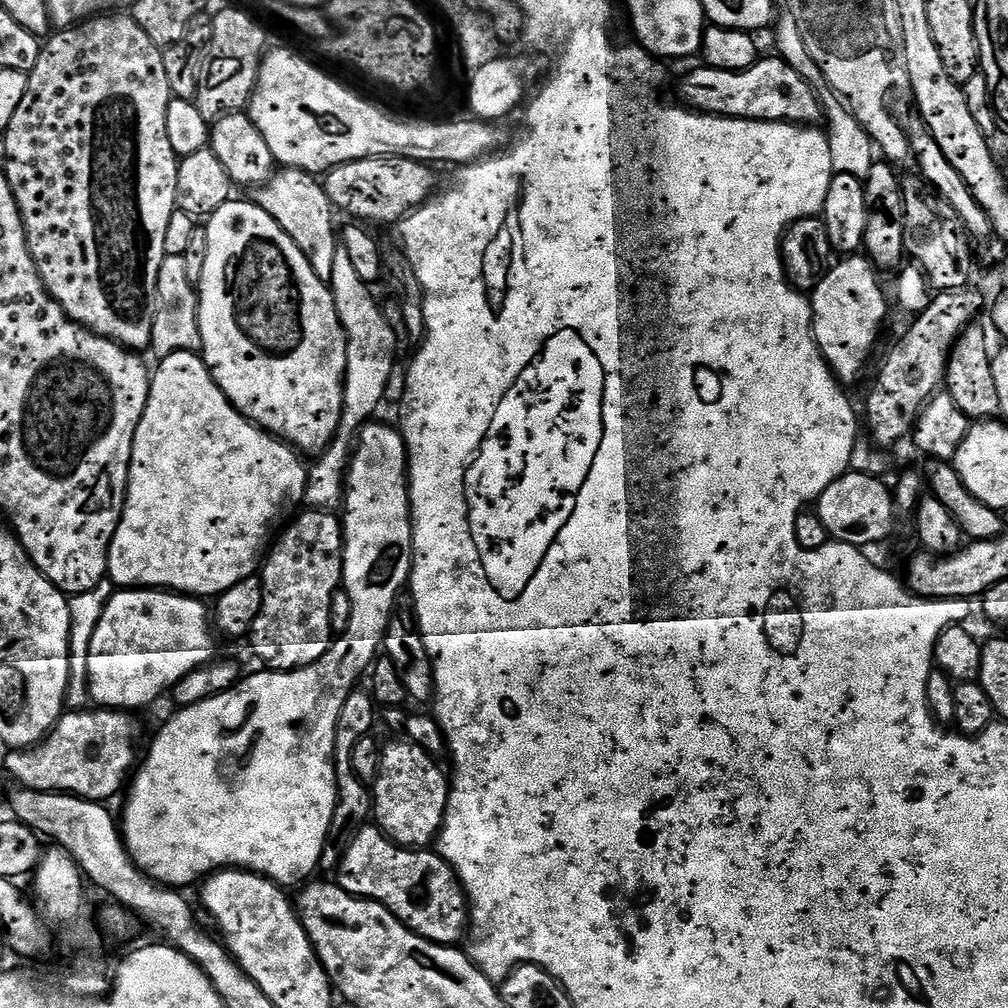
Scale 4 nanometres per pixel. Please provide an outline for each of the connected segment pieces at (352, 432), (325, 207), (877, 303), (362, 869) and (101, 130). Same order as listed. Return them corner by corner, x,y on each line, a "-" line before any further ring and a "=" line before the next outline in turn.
348,286
344,288
344,296
335,300
339,321
347,334
347,374
344,382
343,414
339,428
327,450
321,453
316,464
309,469
307,490
304,492
303,503
314,510
337,511
343,505
344,482
347,475
347,464
351,460
359,431
369,423
371,416
378,408
390,382
394,370
394,354
396,352
396,336
389,322
384,318
376,304
368,286
=
281,167
273,171
272,176
259,185
254,193
254,203
266,210
266,214
270,214
270,218
274,218
274,222
278,222
278,226
286,230
286,234
290,234
290,238
300,247
302,254
306,254
306,262
314,266
314,274
328,282
334,271
338,228
336,232
336,224
332,221
334,209
324,192
323,183
313,173
=
848,254
829,267
810,294
812,333
825,362
841,385
849,386
863,374
880,340
880,331
888,316
880,279
881,273
867,255
=
365,826
344,852
336,874
335,883
342,890
386,906
410,931
435,944
459,945
469,931
468,898
456,871
440,857
439,851
403,848
388,839
379,827
=
100,14
77,22
70,28
53,31
43,41
38,62
34,70
28,73
26,94
22,94
22,102
18,102
14,118
10,118
10,126
2,133
8,159
2,175
8,179
8,185
16,199
26,230
30,258
34,258
44,288
75,324
81,324
83,328
97,332
99,336
105,336
129,350
147,349
151,345
158,298
158,270
162,270
162,262
166,256
166,229
170,214
178,210
178,157
170,146
170,138
166,138
166,110
173,99
170,81
166,78
164,53
154,42
150,42
146,30
142,30
142,26
138,26
131,15

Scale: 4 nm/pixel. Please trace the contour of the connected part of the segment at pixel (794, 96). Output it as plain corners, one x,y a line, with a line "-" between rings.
781,58
757,59
746,70
731,72
699,66
680,84
680,96
689,109
710,116
733,120
775,120
812,126
820,120
822,109
815,89

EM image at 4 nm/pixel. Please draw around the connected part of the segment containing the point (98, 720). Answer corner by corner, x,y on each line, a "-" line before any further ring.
65,711
39,744
7,753
4,768
14,779
20,780
16,781
19,787
35,792
69,792
71,796
101,802
111,801
111,796
119,794
124,779
126,784
137,763
136,739
140,736
140,728
132,717
135,715
127,711
92,711

